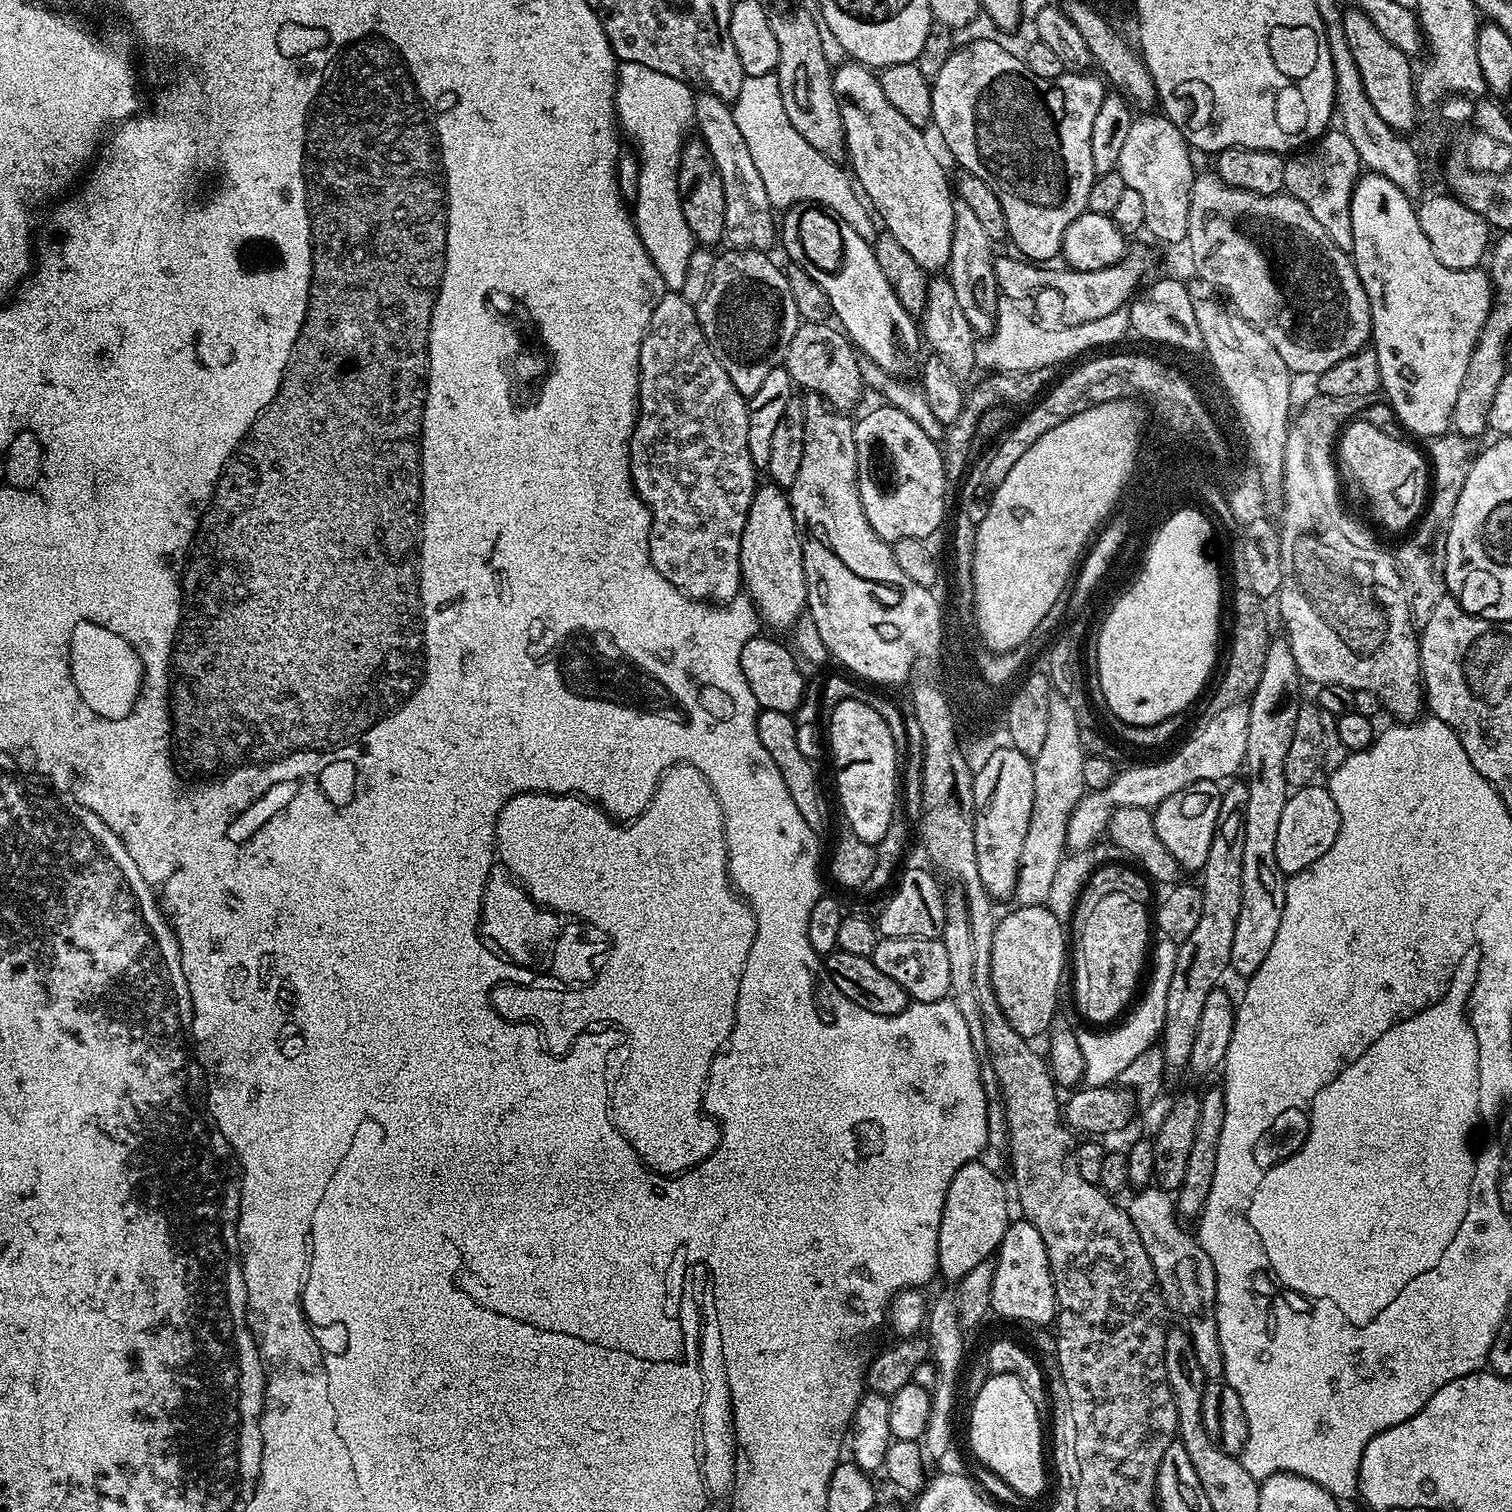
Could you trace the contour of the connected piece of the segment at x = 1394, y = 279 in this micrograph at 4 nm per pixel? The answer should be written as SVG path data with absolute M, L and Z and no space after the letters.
M1371 171L1361 175L1354 186L1354 194L1350 202L1350 226L1354 226L1354 242L1350 255L1352 263L1357 268L1358 276L1361 278L1362 286L1365 288L1366 298L1369 299L1370 314L1372 315L1370 344L1377 354L1378 370L1381 371L1380 387L1386 397L1386 403L1392 408L1401 429L1404 427L1406 431L1413 432L1416 436L1435 438L1452 428L1454 402L1458 402L1458 390L1462 386L1462 378L1466 378L1466 366L1470 366L1470 354L1474 354L1474 346L1478 342L1482 326L1492 309L1494 289L1487 271L1480 272L1479 267L1450 270L1450 266L1442 266L1442 262L1438 262L1438 258L1434 258L1434 250L1430 250L1430 242L1426 239L1426 234L1422 234L1422 226L1418 222L1416 210L1417 205L1402 189L1394 186L1394 182L1390 182L1390 178L1382 178L1382 174Z

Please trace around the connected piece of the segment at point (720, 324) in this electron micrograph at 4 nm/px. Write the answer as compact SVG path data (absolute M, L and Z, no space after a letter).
M724 250L714 262L714 274L706 298L696 308L702 334L730 374L730 382L746 398L761 388L770 370L781 367L790 341L800 329L802 319L785 269L771 260L768 252Z

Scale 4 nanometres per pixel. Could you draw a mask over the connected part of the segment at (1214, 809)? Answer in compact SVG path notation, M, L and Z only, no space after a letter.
M1203 780L1194 782L1178 794L1170 794L1161 804L1157 804L1152 812L1154 830L1158 838L1162 838L1162 846L1174 854L1181 869L1203 869L1206 862L1206 854L1210 854L1210 842L1214 838L1214 830L1218 822L1218 806L1222 788L1215 780Z

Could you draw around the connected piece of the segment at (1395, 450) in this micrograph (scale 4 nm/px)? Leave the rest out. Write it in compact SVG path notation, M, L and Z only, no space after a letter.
M1361 418L1353 419L1343 425L1338 436L1338 467L1345 477L1356 483L1358 491L1364 495L1372 516L1384 528L1392 532L1400 532L1403 528L1411 529L1426 507L1426 497L1430 491L1430 465L1425 453L1419 452L1412 444L1392 436L1391 431L1384 431L1372 426Z

